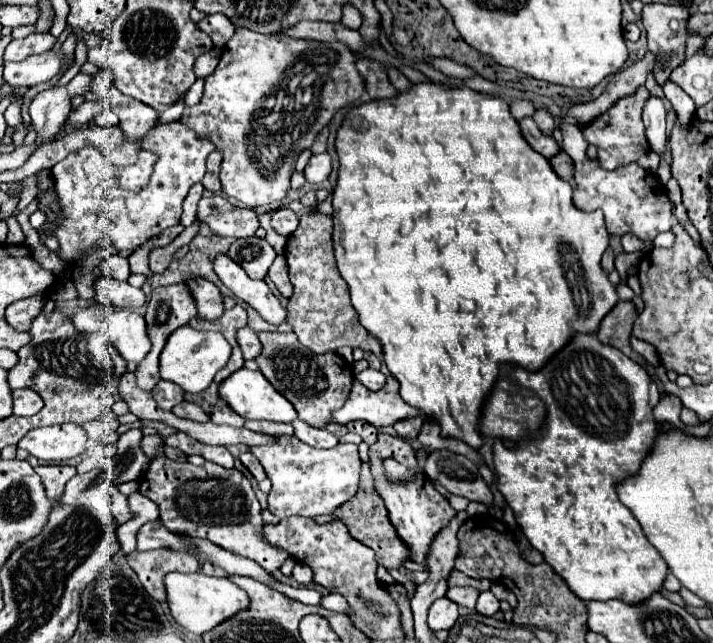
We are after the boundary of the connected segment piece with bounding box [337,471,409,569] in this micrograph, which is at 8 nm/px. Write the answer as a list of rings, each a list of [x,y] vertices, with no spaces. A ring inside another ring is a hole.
[[[369,471],[361,475],[357,495],[349,503],[345,503],[343,509],[337,509],[337,515],[349,527],[349,533],[357,541],[361,541],[363,545],[367,545],[375,551],[379,565],[383,565],[385,569],[393,569],[393,567],[401,569],[403,567],[403,561],[409,557],[409,551],[405,551],[405,543],[401,543],[401,539],[397,539],[397,533],[393,531],[393,525],[389,523],[389,515],[383,505],[383,499],[373,489],[373,479],[371,479]]]

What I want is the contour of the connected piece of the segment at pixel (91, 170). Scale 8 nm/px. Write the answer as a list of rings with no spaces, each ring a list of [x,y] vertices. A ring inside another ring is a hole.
[[[173,121],[149,131],[149,137],[143,139],[143,149],[157,153],[159,161],[153,167],[149,183],[139,191],[119,190],[117,180],[103,173],[101,153],[95,147],[67,155],[51,169],[55,193],[63,209],[63,221],[55,231],[55,237],[61,243],[59,257],[63,261],[71,261],[91,247],[113,245],[119,251],[135,249],[163,229],[179,223],[181,205],[189,189],[203,179],[207,155],[215,151],[215,145],[201,139],[187,125]]]

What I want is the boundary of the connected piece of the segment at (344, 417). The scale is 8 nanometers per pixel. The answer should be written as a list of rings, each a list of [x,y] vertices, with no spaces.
[[[387,377],[387,383],[381,391],[369,391],[361,383],[353,385],[353,395],[345,401],[345,405],[331,413],[329,423],[347,425],[351,421],[363,419],[375,427],[393,425],[397,419],[405,419],[409,415],[417,415],[415,407],[409,407],[399,395],[399,383],[395,377]]]

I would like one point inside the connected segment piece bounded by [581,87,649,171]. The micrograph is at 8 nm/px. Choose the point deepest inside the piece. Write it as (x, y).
(619, 135)

